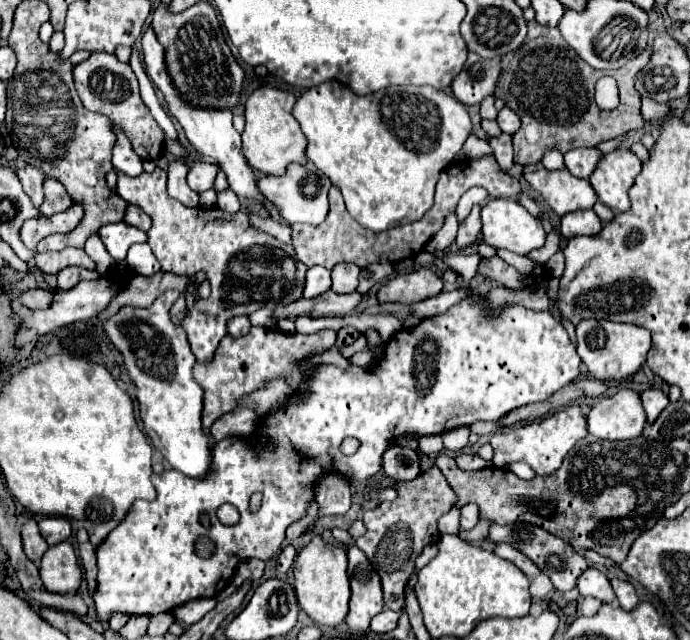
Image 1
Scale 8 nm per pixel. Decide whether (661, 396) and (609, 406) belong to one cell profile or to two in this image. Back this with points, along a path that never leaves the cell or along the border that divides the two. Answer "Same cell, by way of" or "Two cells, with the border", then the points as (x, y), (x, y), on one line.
Two cells, with the border (640, 391), (640, 400), (642, 401), (644, 412), (646, 413), (647, 424)

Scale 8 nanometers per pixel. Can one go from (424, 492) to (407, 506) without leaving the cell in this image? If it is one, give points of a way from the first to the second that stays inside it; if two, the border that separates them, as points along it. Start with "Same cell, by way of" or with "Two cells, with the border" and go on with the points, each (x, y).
Same cell, by way of (412, 494)

